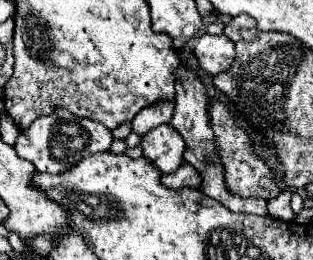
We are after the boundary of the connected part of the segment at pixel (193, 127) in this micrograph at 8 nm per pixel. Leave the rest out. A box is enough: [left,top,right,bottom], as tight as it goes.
[169,67,267,215]

